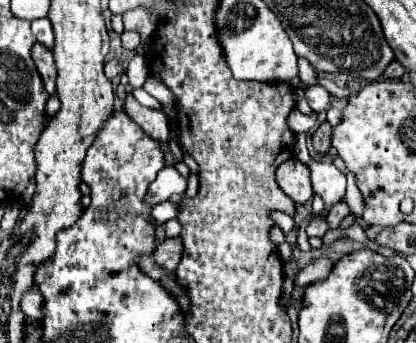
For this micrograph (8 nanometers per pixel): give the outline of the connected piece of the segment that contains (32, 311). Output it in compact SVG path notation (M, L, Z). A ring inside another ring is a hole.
M30 289L26 295L22 295L22 313L30 319L42 317L42 295L36 289Z

